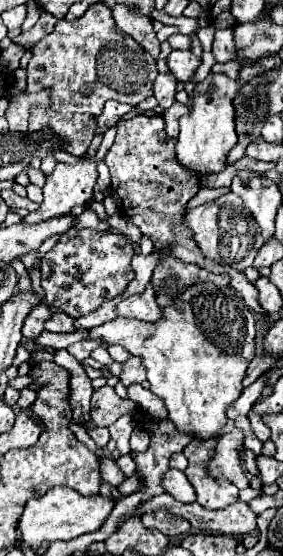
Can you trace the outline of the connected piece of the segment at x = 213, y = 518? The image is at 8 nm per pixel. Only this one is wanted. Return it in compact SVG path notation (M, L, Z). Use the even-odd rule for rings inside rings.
M160 494L144 502L132 516L142 516L144 512L168 510L170 514L186 518L196 530L212 530L230 536L246 536L256 532L256 514L246 502L234 502L222 510L206 510L198 502L184 504L174 500L170 494Z

